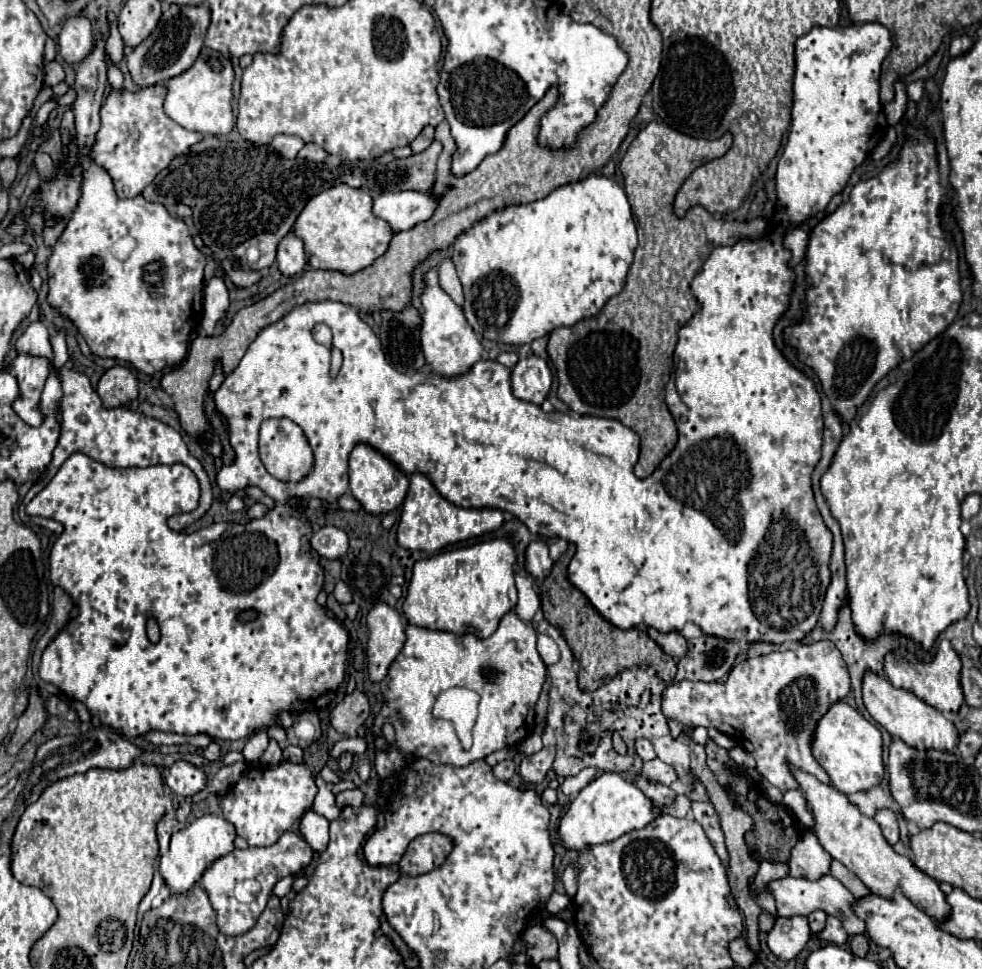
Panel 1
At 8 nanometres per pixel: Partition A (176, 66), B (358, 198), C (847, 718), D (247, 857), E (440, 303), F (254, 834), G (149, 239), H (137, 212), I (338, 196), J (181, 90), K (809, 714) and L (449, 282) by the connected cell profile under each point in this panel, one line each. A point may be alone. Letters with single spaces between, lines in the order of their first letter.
A
B I
C
D
E
F
G H
J
K
L

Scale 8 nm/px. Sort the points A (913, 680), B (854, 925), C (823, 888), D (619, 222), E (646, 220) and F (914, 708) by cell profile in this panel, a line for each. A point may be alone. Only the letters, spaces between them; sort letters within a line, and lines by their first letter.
A
B C
D
E
F

